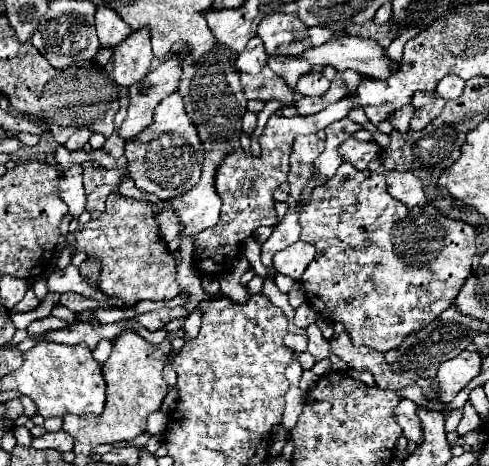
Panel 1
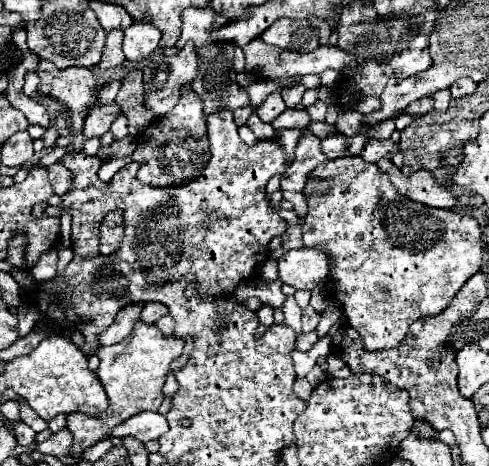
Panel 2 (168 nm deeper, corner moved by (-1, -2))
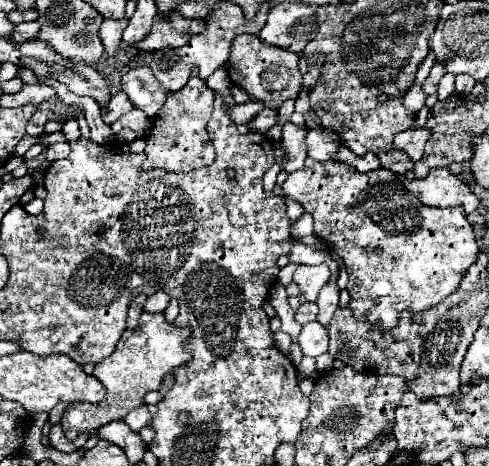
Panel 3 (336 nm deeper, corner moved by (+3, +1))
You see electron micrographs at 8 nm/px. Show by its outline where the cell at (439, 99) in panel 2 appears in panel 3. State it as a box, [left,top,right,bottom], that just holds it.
[438,74,454,100]

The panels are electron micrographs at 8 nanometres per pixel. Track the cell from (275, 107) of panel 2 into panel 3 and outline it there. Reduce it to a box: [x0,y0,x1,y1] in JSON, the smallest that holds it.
[228,100,266,124]

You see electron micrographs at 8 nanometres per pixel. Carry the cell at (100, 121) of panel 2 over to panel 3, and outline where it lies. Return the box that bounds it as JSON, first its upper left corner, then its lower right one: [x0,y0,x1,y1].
[102,92,134,124]

